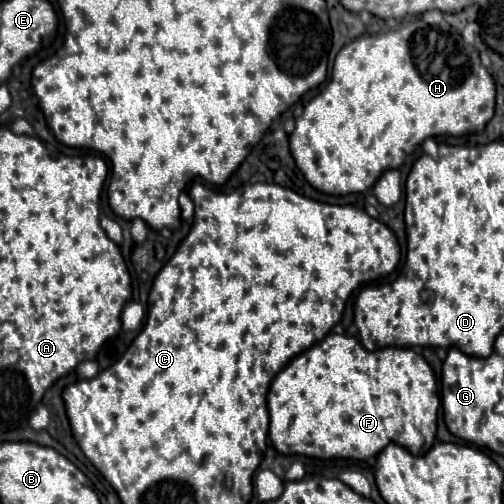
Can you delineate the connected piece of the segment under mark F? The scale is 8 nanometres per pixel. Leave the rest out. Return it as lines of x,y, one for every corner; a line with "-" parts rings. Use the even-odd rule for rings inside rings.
330,333
324,341
312,345
300,353
300,357
294,357
272,381
268,391
270,441
282,455
306,455
316,459
364,461
376,457
390,443
420,455
428,453
436,441
438,407
440,397
434,372
418,353
400,347
366,351
354,337
-
404,393
408,393
414,409
400,409

